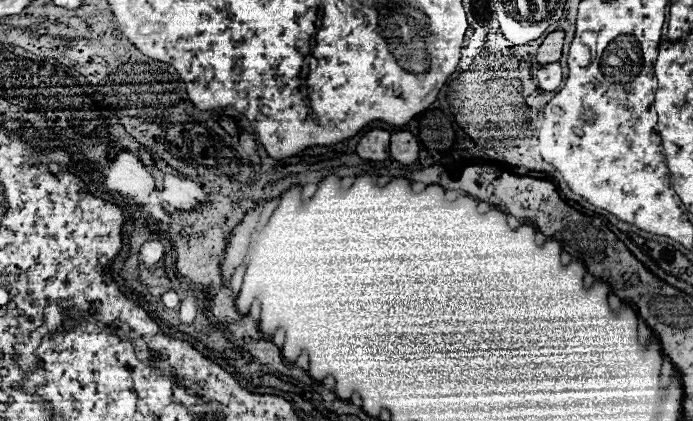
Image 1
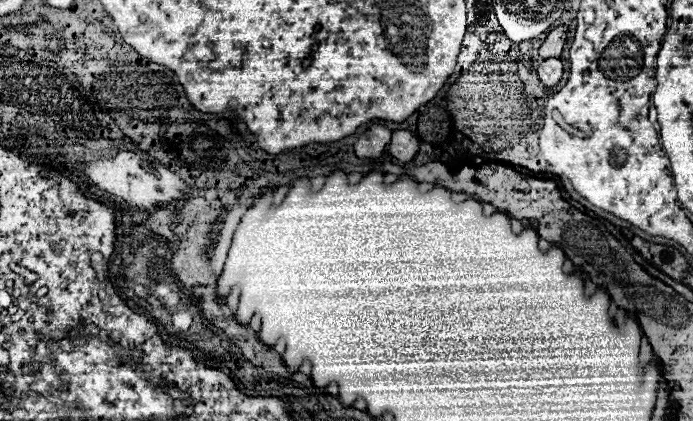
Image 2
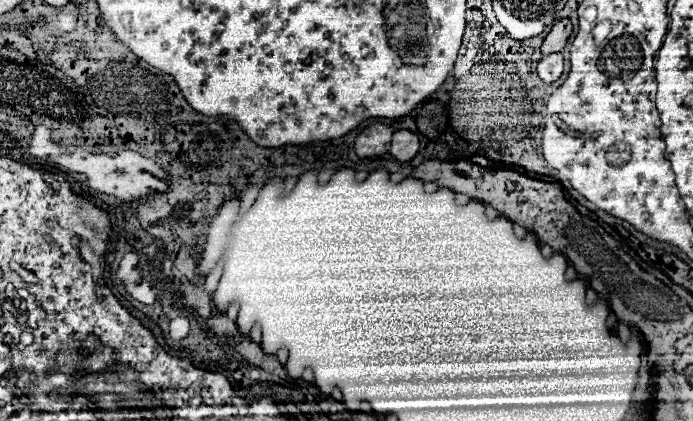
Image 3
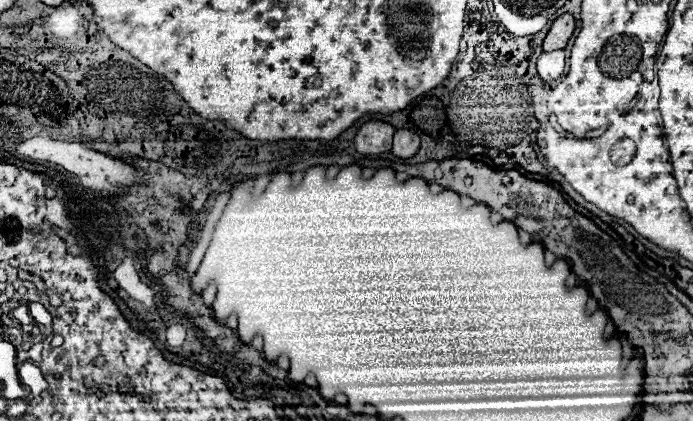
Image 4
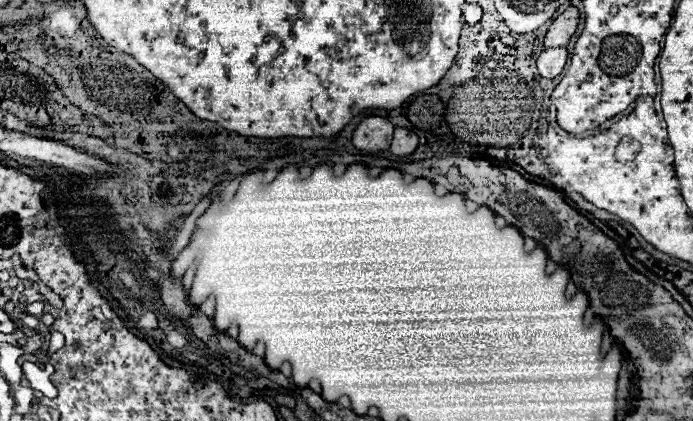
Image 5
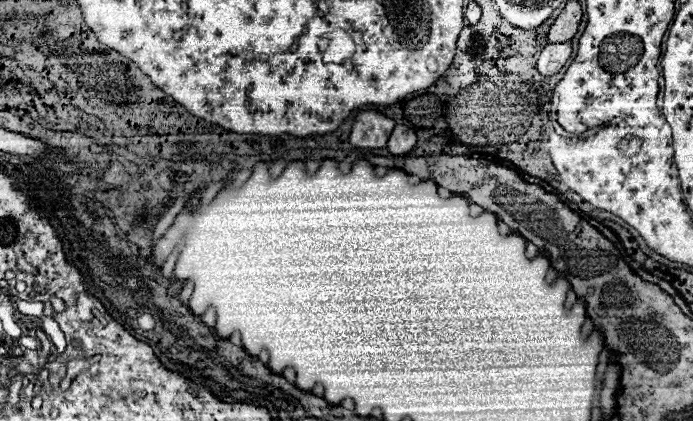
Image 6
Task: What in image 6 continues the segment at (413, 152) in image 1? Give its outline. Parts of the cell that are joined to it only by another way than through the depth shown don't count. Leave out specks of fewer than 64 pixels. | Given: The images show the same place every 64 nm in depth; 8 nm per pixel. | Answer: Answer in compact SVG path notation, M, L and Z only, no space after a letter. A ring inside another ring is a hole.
M396 124L390 140L388 140L388 150L392 154L408 154L416 146L416 132L408 126Z

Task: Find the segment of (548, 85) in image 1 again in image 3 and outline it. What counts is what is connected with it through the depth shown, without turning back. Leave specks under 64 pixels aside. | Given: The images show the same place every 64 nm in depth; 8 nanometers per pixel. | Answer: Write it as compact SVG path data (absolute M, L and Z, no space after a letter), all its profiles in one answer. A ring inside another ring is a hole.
M550 54L550 56L544 56L540 62L538 62L538 76L546 82L546 84L552 84L556 82L560 76L562 76L562 54Z

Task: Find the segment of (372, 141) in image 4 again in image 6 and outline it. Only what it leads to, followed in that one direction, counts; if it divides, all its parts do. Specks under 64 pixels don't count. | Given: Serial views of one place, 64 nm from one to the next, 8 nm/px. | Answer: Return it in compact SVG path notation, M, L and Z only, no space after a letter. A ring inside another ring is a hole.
M366 110L356 116L350 144L358 148L386 148L396 122L378 112Z

